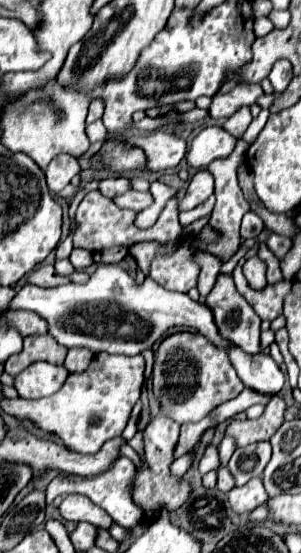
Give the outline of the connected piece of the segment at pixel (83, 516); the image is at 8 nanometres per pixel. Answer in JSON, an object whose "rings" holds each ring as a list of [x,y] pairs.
{"rings":[[[69,494],[63,498],[61,506],[59,506],[59,514],[63,520],[73,520],[73,522],[89,522],[97,528],[105,528],[109,530],[113,526],[111,516],[95,506],[89,498],[83,498],[79,494]]]}

